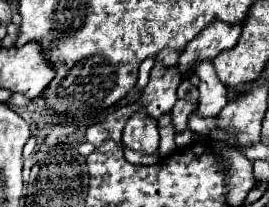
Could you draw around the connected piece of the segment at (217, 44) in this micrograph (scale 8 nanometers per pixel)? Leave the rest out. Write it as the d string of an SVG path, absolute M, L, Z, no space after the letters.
M213 21L207 25L181 53L179 57L179 69L187 77L195 65L203 59L215 59L217 53L233 49L239 41L243 23L223 23L223 21Z

